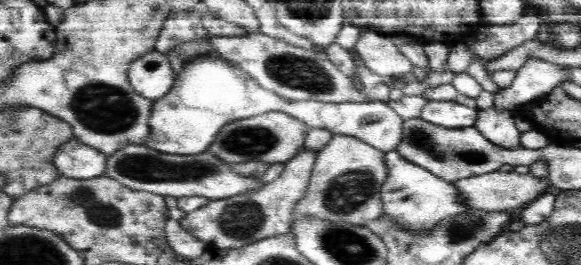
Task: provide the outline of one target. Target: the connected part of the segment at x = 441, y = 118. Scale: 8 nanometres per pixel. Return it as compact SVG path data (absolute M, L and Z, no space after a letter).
M428 101L421 118L443 127L471 127L477 121L479 109L453 101Z

